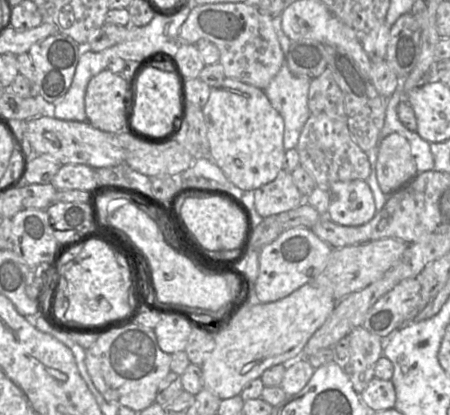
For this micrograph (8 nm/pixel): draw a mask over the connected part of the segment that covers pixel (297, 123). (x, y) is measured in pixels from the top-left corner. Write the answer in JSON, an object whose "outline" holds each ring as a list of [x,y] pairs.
{"outline":[[[285,62],[264,89],[272,106],[284,120],[285,151],[296,148],[302,129],[311,115],[308,93],[312,79],[294,76]]]}

